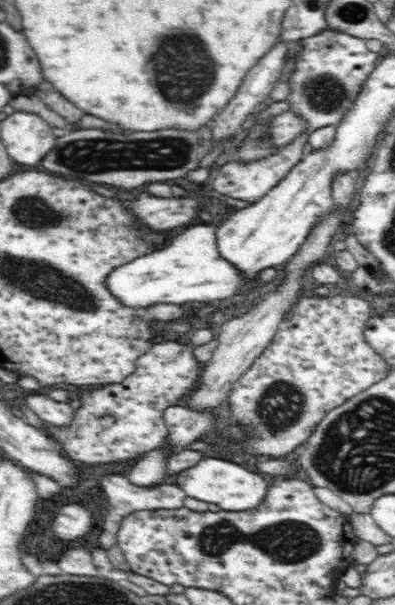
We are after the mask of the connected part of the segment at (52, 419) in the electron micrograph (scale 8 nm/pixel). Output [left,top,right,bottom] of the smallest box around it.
[24,392,73,427]

